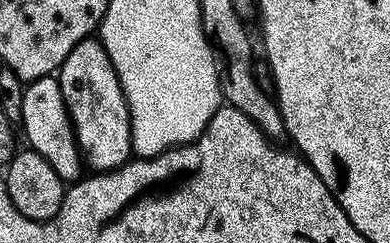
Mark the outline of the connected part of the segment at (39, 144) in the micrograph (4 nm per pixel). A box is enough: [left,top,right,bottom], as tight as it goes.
[21,75,84,181]

